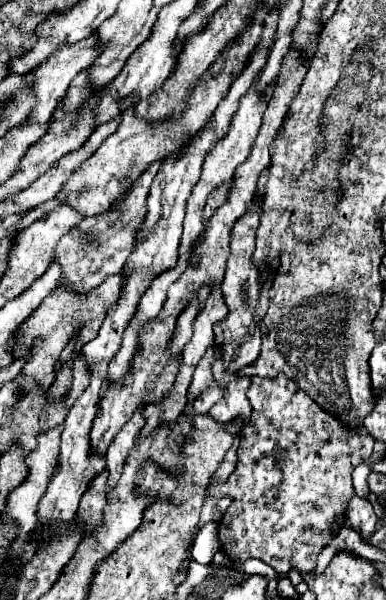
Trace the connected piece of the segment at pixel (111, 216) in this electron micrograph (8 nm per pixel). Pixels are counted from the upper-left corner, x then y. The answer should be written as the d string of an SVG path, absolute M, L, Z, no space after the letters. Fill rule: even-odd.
M160 161L152 163L142 177L136 181L136 185L132 187L132 191L128 193L128 197L124 199L122 207L116 209L108 209L102 215L96 217L88 217L78 225L78 231L70 231L70 235L64 235L58 243L58 247L54 249L54 259L52 263L58 263L62 267L62 277L60 283L70 283L70 287L74 287L74 291L84 293L98 287L98 283L102 283L102 279L116 275L122 271L128 255L132 253L134 247L134 237L136 231L140 229L144 215L146 215L146 197L150 191L150 183L154 179L154 175L160 169Z

